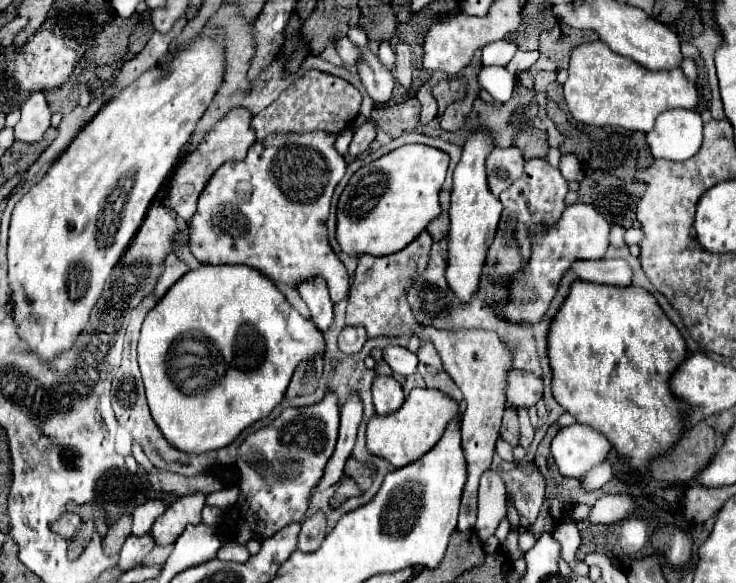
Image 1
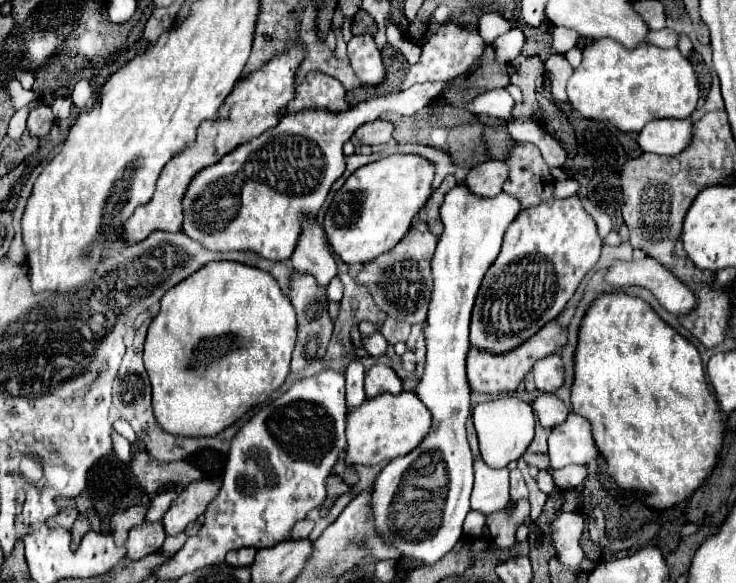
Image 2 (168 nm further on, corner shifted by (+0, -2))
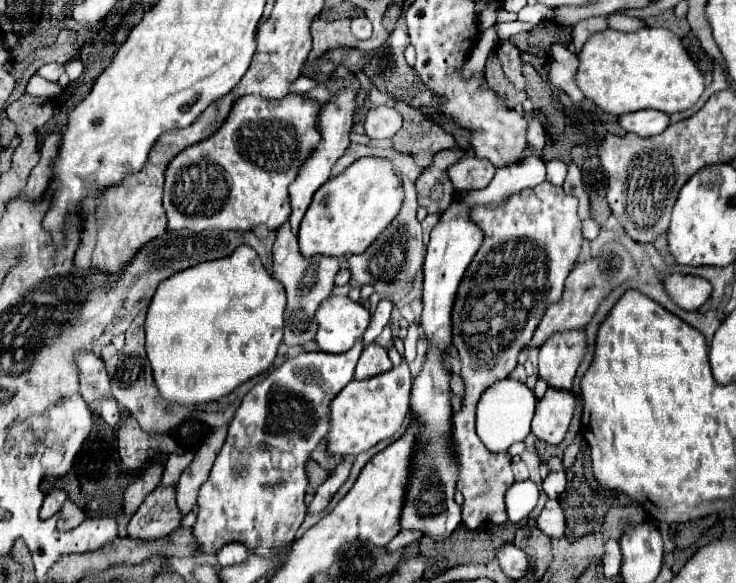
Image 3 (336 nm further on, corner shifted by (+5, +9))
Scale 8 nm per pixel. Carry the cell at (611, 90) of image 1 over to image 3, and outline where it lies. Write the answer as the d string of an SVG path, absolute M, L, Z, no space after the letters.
M611 28L595 32L593 36L589 36L589 40L579 52L579 68L575 74L575 84L585 94L587 100L595 102L603 112L613 116L625 116L643 108L655 108L667 114L681 112L691 108L705 90L703 74L697 70L695 61L683 48L681 40L665 28L643 28L633 34Z

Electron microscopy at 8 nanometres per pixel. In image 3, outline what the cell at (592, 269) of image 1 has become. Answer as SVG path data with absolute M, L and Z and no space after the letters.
M667 274L661 284L669 298L689 312L695 312L711 296L711 284L705 278L691 274Z

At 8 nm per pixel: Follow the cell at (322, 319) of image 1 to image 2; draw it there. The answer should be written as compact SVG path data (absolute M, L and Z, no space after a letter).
M302 215L302 233L290 263L296 271L314 275L322 287L326 287L338 275L338 265L326 245L318 215Z

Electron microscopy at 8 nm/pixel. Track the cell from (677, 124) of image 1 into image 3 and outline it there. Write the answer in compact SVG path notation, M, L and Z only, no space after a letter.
M637 110L619 118L619 124L625 132L635 132L643 138L657 136L669 126L669 114L661 110Z

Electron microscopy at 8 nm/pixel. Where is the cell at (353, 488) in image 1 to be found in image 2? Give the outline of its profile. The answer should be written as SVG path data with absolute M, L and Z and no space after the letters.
M330 475L328 477L328 481L326 481L326 493L328 493L328 497L326 497L326 503L332 503L332 501L336 501L340 495L344 495L344 493L348 493L350 491L350 487L338 477L338 475Z

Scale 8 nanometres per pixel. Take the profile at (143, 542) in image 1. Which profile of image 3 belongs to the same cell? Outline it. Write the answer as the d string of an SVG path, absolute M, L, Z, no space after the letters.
M157 486L139 510L129 520L129 538L135 540L157 540L165 538L169 532L179 528L181 514L177 512L177 504L173 500L173 486L161 488Z

